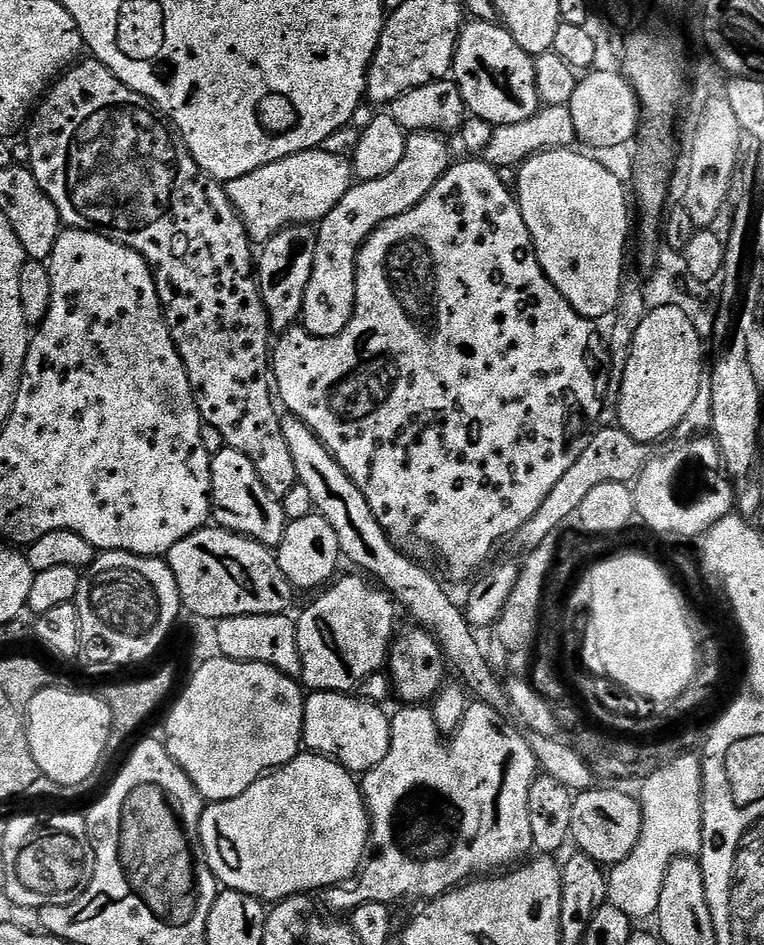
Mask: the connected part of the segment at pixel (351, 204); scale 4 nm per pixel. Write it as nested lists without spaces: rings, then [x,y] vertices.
[[[430,132],[411,133],[405,142],[402,162],[398,162],[394,170],[390,170],[390,174],[382,174],[382,178],[353,183],[342,198],[342,202],[338,202],[338,206],[334,206],[334,210],[330,210],[330,214],[326,214],[326,218],[322,218],[320,223],[315,225],[314,270],[310,270],[310,283],[306,285],[306,298],[302,302],[300,315],[303,331],[318,338],[330,338],[337,336],[350,322],[352,307],[356,305],[356,257],[360,254],[360,245],[378,226],[382,226],[390,218],[406,214],[406,210],[418,206],[418,202],[422,202],[422,198],[426,198],[430,190],[434,190],[438,178],[442,178],[444,171],[450,167],[448,148],[440,140],[443,139],[439,135]]]

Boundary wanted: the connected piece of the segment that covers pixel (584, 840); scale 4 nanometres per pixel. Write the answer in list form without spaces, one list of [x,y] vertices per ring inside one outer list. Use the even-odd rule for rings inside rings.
[[[593,786],[581,791],[572,805],[572,840],[583,855],[597,860],[602,866],[615,866],[638,846],[644,826],[644,810],[639,799],[628,792],[619,792],[619,787]]]

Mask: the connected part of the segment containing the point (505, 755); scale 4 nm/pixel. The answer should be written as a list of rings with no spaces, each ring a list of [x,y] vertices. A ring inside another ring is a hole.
[[[479,702],[469,703],[458,730],[449,739],[452,740],[449,744],[444,744],[445,737],[438,730],[431,707],[424,704],[404,704],[400,706],[396,713],[394,711],[391,713],[390,719],[392,721],[390,750],[386,754],[386,758],[382,758],[382,762],[378,762],[378,766],[374,766],[369,772],[363,773],[362,776],[364,803],[368,805],[368,811],[372,818],[372,839],[370,841],[372,853],[367,857],[366,863],[358,873],[358,879],[355,881],[355,884],[357,883],[356,889],[353,892],[332,890],[327,893],[329,908],[327,911],[332,914],[344,914],[340,912],[351,914],[355,912],[358,906],[366,906],[366,902],[382,902],[389,906],[395,905],[395,900],[431,902],[436,897],[446,895],[453,888],[459,888],[461,884],[471,881],[473,878],[480,878],[485,874],[492,874],[497,870],[519,865],[529,855],[527,852],[531,853],[534,848],[532,826],[530,824],[530,790],[534,786],[538,775],[538,765],[534,750],[528,744],[527,735],[519,727],[516,729],[509,717],[498,714],[498,710],[494,710],[485,704]]]

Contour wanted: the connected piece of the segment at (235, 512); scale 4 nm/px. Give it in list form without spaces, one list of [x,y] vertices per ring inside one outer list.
[[[224,446],[212,458],[212,511],[211,519],[219,527],[236,532],[251,540],[257,540],[267,548],[277,549],[284,537],[284,505],[275,496],[271,496],[262,486],[262,478],[258,470],[254,470],[254,462],[246,458],[246,454],[238,454],[238,450]]]

